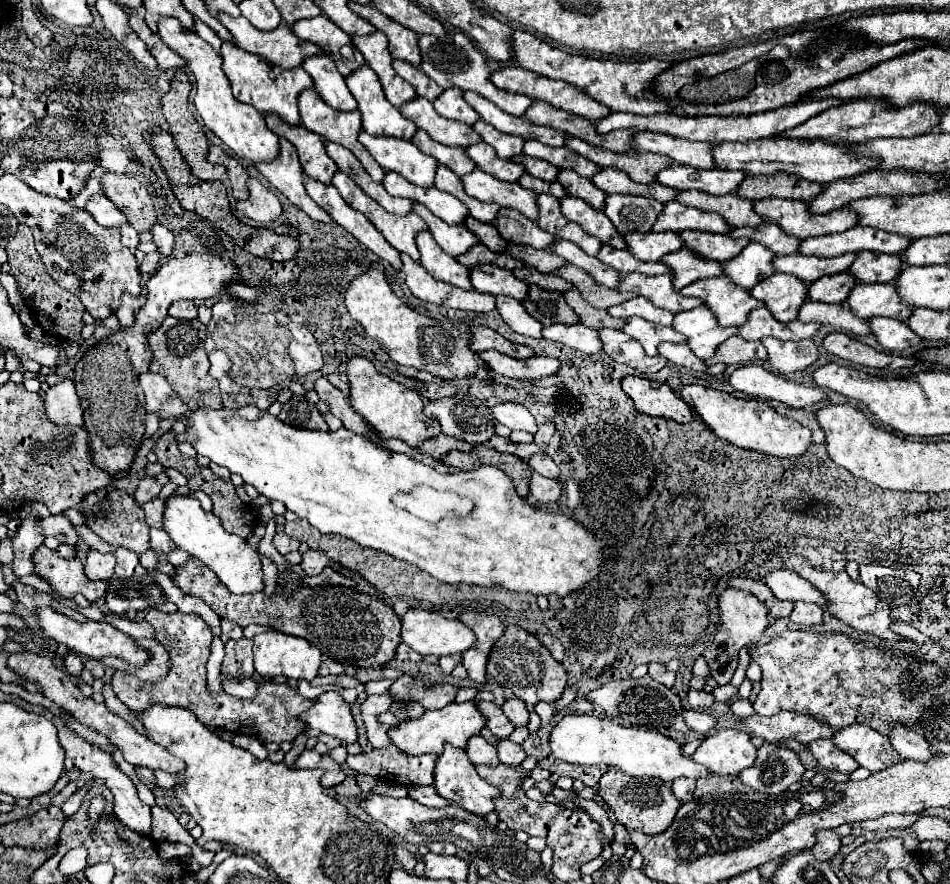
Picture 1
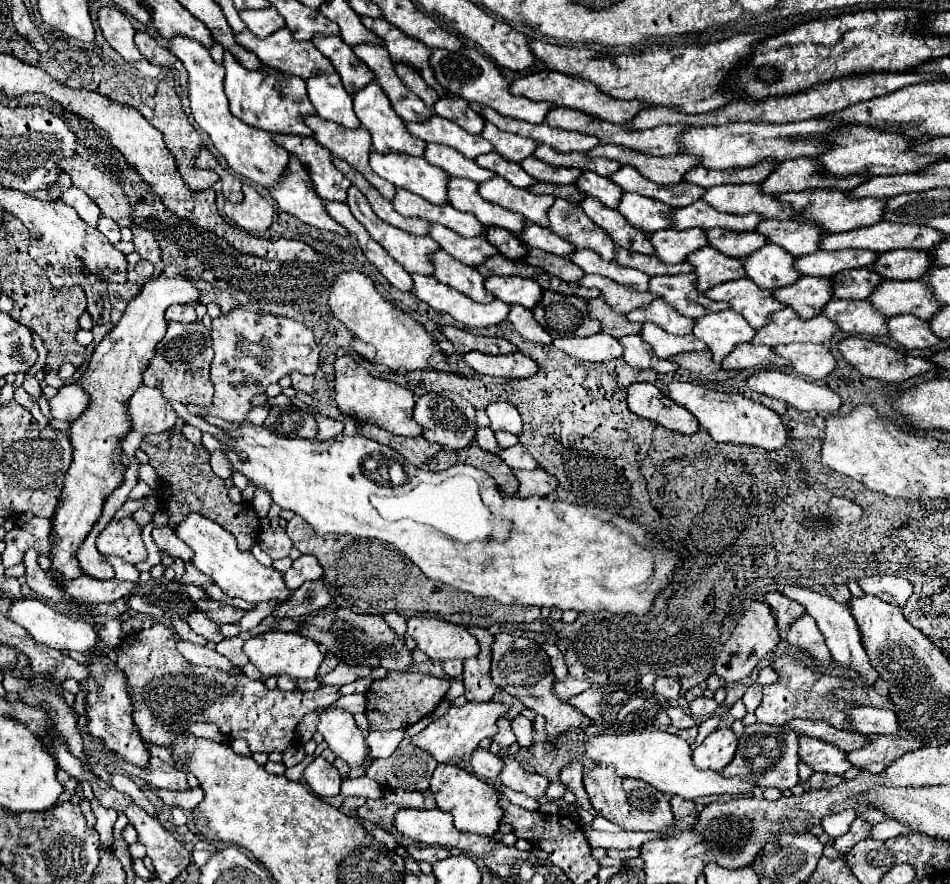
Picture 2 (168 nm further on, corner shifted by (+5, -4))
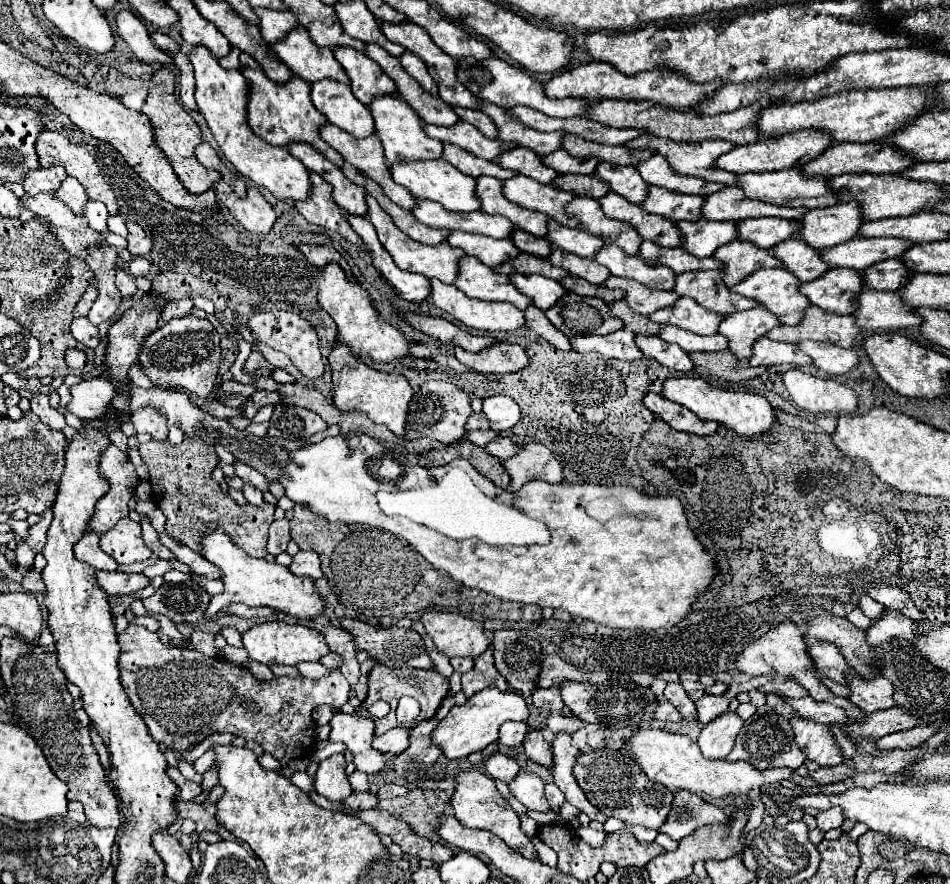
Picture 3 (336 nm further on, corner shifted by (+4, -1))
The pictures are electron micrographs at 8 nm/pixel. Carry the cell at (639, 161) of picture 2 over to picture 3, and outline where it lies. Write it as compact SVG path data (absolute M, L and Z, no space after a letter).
M641 135L633 141L627 143L627 147L631 149L657 149L657 153L661 153L663 157L667 157L669 165L683 175L693 175L693 177L703 177L705 181L717 181L717 183L725 183L725 185L735 185L735 177L733 173L723 173L723 169L711 169L711 161L715 161L715 157L721 157L723 153L731 151L735 145L731 145L729 141L701 141L701 143L675 143L671 139L665 137L655 137L655 135Z

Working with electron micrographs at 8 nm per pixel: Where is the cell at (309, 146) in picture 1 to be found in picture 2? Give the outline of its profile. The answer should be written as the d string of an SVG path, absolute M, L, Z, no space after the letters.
M278 134L274 136L274 142L300 158L302 166L310 172L316 194L320 198L340 200L340 202L346 200L346 190L350 186L350 180L332 166L332 156L328 158L328 150L322 148L314 138Z

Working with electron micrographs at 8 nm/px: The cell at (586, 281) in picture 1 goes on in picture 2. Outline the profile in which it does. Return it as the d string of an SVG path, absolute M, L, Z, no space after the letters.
M584 274L584 278L578 280L578 284L586 286L586 288L598 288L604 302L610 304L610 308L618 314L626 314L626 312L636 310L654 300L654 296L650 292L638 292L638 290L620 286L614 280L608 280L598 274Z

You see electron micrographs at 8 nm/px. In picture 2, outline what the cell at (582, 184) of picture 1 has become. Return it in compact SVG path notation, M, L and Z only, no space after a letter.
M582 172L582 176L576 180L576 188L584 192L584 196L600 200L608 208L616 208L618 200L622 198L622 190L612 180L602 178L594 172Z

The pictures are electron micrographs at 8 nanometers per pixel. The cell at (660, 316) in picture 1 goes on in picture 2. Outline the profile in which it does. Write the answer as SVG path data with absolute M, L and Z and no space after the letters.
M652 300L650 304L644 304L642 308L636 308L634 312L628 312L626 318L630 322L654 322L662 330L670 334L690 334L692 332L692 318L686 318L678 314L670 304L658 300Z

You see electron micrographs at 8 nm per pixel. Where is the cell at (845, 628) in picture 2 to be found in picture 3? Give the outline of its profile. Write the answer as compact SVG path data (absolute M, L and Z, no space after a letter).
M877 675L873 681L867 681L865 677L851 677L851 683L847 687L851 689L851 703L867 713L891 709L895 705L895 689L883 675Z

